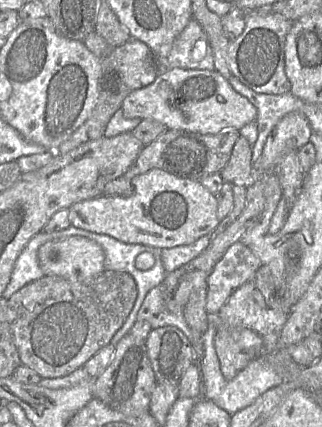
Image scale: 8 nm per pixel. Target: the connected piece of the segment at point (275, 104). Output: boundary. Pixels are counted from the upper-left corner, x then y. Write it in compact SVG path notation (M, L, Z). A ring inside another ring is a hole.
M235 76L227 79L232 88L240 95L246 97L257 110L256 123L258 127L258 137L252 146L253 164L260 157L265 143L265 137L271 132L273 127L288 113L299 112L299 107L305 107L301 100L292 93L281 95L256 93ZM263 145L263 146L262 146Z

